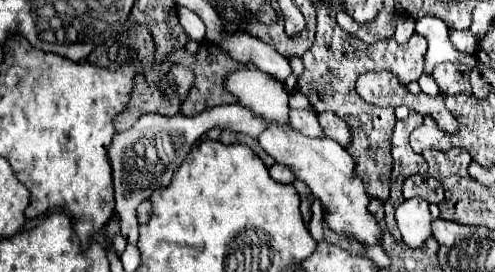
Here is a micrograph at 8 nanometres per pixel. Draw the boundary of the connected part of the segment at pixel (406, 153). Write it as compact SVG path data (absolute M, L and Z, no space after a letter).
M410 113L408 119L398 119L394 133L392 133L392 157L394 157L394 167L392 167L392 193L388 197L388 201L384 203L386 209L386 225L390 229L390 233L400 239L400 231L394 219L394 211L396 207L404 201L402 197L402 183L406 177L416 175L416 173L426 173L426 161L422 155L416 155L408 143L408 135L422 123L422 115L420 113Z

